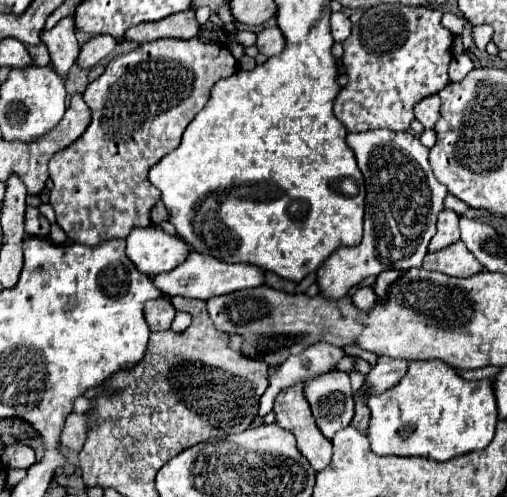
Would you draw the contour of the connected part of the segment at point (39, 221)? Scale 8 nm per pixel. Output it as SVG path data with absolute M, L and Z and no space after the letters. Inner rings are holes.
M33 206L27 208L27 214L25 214L25 232L29 236L41 236L41 238L49 236L49 222L39 212L39 208L33 208Z

